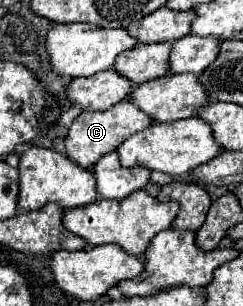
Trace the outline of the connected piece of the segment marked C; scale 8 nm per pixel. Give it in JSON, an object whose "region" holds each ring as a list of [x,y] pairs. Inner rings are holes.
{"region":[[[122,100],[104,112],[82,112],[74,120],[74,124],[70,126],[70,130],[64,138],[66,156],[82,168],[92,168],[98,162],[98,158],[102,158],[108,152],[114,152],[128,136],[148,128],[150,124],[152,124],[152,120],[140,108],[136,108],[130,100]]]}

